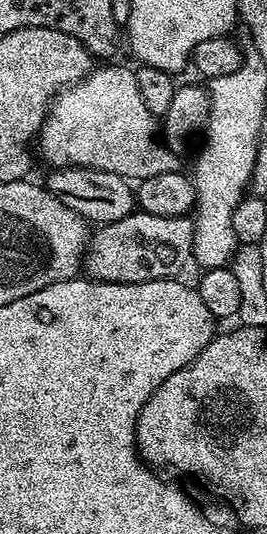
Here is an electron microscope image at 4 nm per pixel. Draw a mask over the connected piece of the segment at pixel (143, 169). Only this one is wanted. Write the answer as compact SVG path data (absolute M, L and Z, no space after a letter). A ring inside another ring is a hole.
M110 64L107 68L95 67L86 75L80 82L70 85L68 88L63 88L57 96L54 97L50 111L41 130L38 131L36 148L42 151L44 159L54 168L95 168L96 170L108 170L108 174L120 174L125 176L131 182L137 182L144 178L153 178L155 174L168 174L169 172L179 171L179 157L175 152L166 147L165 143L160 139L160 124L159 121L148 110L148 106L144 106L144 98L140 98L140 86L136 82L136 71L133 67L121 68L118 64Z

